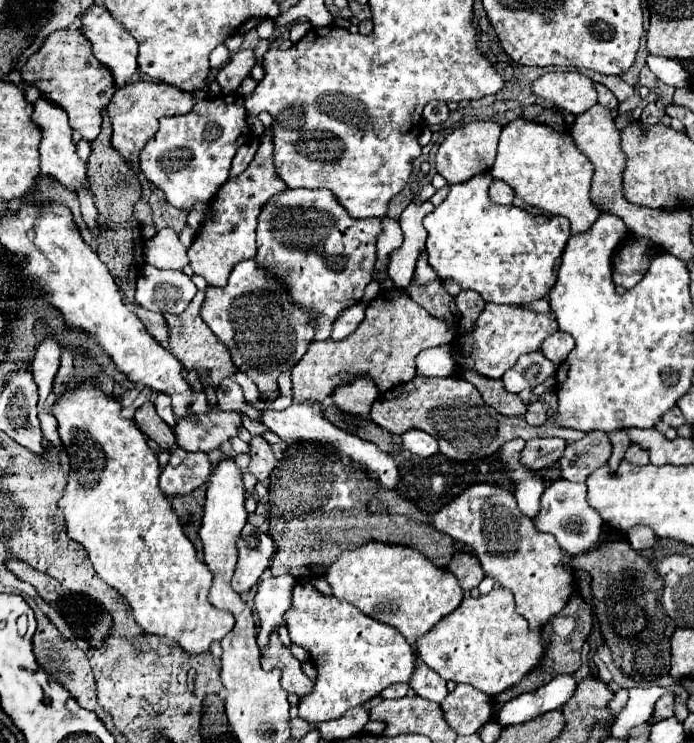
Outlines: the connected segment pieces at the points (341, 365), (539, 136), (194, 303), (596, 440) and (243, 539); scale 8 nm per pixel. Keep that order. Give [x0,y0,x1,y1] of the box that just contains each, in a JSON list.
[[292,289,456,401],[490,119,600,233],[164,291,236,387],[560,431,612,481],[232,525,276,593]]

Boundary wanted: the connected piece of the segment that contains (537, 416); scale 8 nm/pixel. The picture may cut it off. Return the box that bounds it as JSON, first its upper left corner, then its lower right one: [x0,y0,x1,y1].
[524,401,548,425]

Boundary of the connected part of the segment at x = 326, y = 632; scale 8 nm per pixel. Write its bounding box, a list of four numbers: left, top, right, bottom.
[284,581,414,723]

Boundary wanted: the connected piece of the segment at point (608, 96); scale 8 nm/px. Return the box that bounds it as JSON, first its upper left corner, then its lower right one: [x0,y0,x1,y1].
[594,83,618,109]

